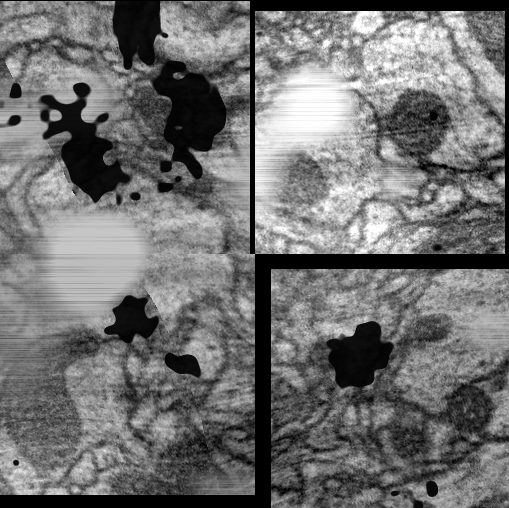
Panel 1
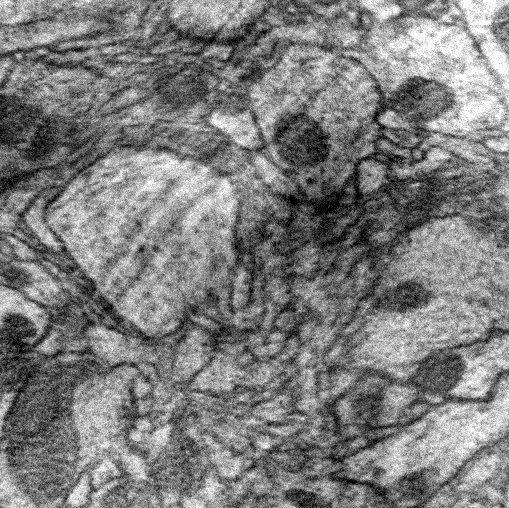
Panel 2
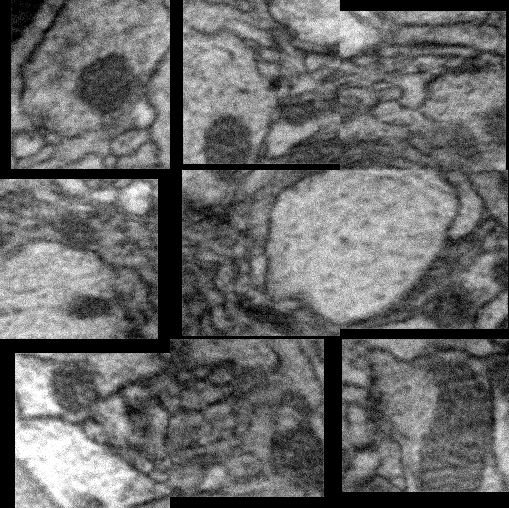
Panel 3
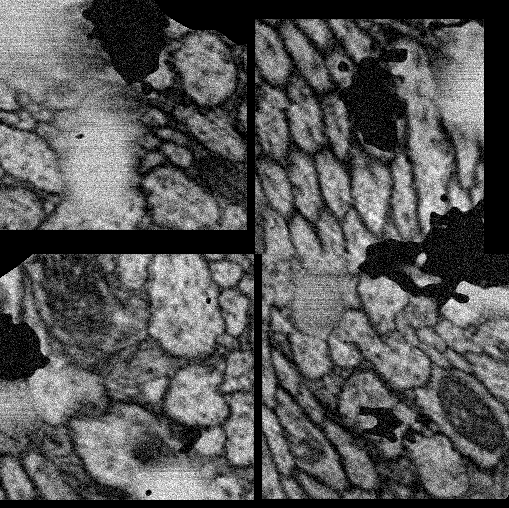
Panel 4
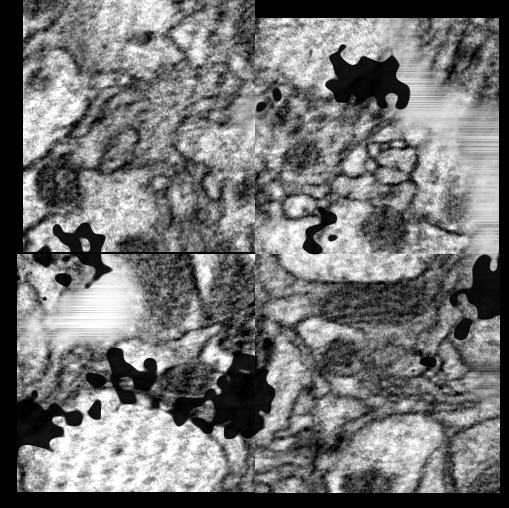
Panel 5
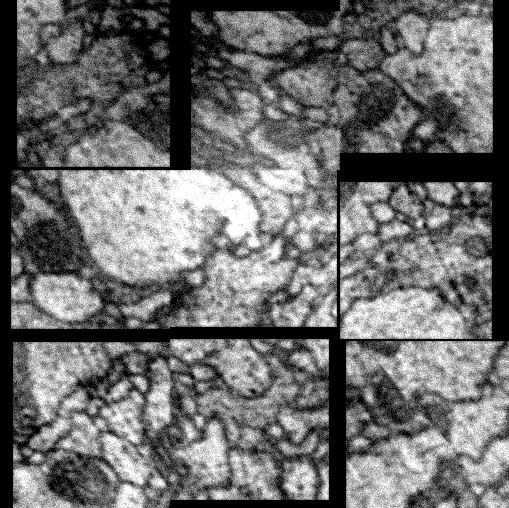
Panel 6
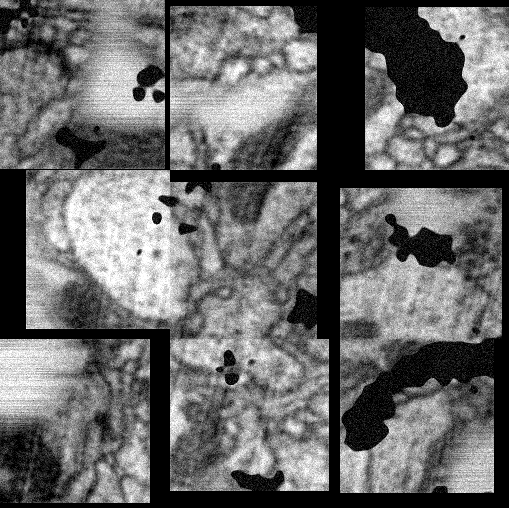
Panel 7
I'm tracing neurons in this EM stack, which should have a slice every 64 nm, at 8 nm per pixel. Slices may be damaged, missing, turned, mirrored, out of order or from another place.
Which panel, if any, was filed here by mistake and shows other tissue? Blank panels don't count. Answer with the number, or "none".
4

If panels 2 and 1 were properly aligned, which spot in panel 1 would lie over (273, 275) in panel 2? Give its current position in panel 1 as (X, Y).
(300, 318)

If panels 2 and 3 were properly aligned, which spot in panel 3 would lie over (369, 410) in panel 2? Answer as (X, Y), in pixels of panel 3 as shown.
(135, 428)

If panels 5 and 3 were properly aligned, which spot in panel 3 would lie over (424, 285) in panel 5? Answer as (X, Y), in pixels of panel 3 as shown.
(403, 159)

